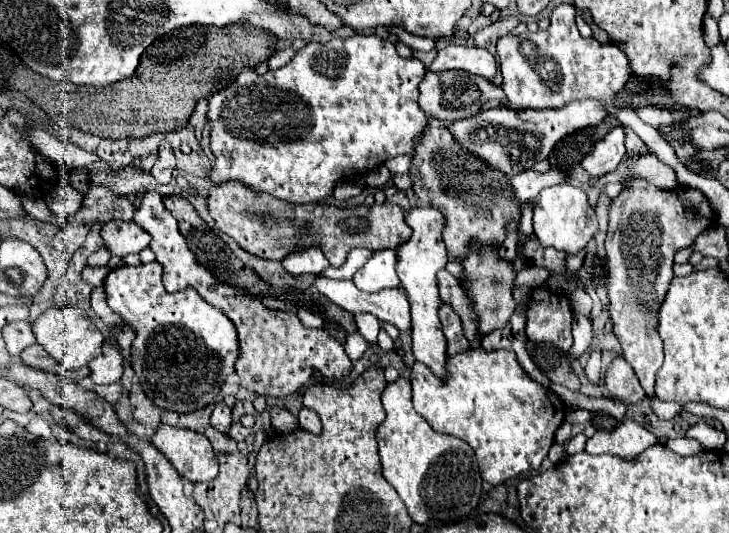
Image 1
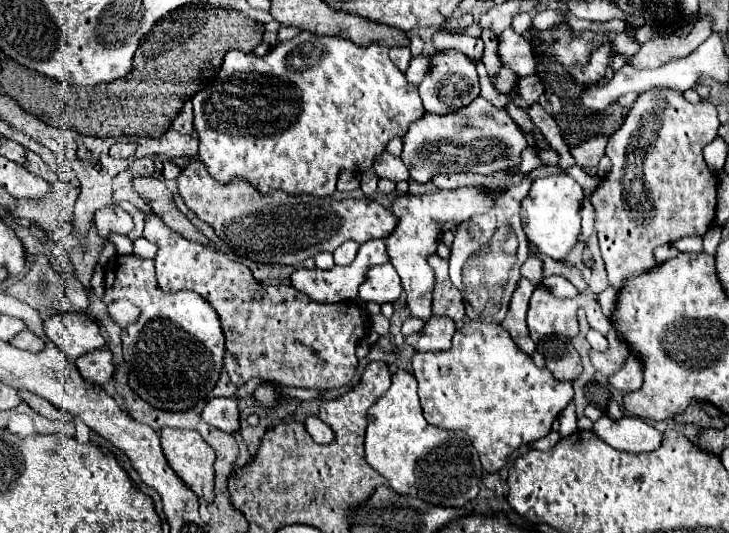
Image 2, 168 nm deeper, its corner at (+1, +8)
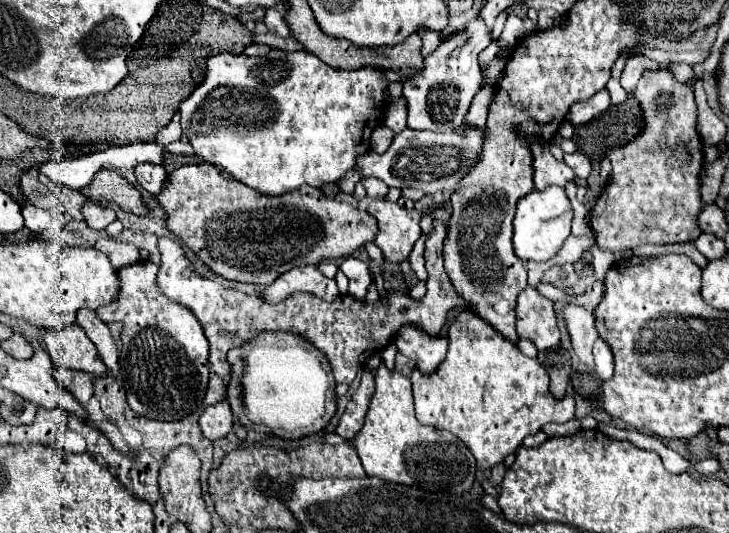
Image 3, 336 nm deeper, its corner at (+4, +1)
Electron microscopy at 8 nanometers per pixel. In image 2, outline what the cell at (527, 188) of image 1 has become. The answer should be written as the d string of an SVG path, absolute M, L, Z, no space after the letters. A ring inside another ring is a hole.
M457 188L457 190L437 190L421 196L401 194L393 200L391 212L399 218L397 228L385 238L387 254L391 258L393 268L397 270L403 290L407 294L407 310L413 318L427 322L431 318L431 296L435 284L435 272L429 268L429 254L437 252L443 230L453 230L469 216L477 216L481 212L489 212L497 202L497 194L491 188Z

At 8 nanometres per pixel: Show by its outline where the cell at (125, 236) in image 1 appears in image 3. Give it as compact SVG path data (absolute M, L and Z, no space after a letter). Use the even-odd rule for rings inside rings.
M88 199L84 205L82 205L82 215L84 215L84 221L90 225L90 227L96 227L96 229L104 229L108 227L112 221L116 221L116 213L110 209L110 207L104 207L104 205L96 205L96 201Z

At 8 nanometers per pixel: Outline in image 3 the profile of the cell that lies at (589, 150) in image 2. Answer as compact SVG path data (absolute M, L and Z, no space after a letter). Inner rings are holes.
M572 153L572 155L564 155L564 163L582 179L586 179L590 175L590 159L582 153Z

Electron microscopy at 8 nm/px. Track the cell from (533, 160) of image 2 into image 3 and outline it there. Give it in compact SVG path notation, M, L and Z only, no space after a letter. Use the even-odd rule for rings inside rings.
M532 143L532 155L534 155L534 185L536 189L546 189L548 185L564 187L568 181L574 181L576 175L566 167L564 161L558 161L552 157L550 147L546 143Z

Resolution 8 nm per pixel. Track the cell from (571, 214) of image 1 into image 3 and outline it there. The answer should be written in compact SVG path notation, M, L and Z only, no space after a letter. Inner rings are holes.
M546 187L542 191L532 191L518 201L516 217L513 220L513 249L523 261L548 261L562 248L565 240L571 234L572 205L562 187ZM554 219L560 219L554 225ZM542 239L542 251L540 247ZM520 247L520 249L518 249ZM524 247L524 249L522 249Z

